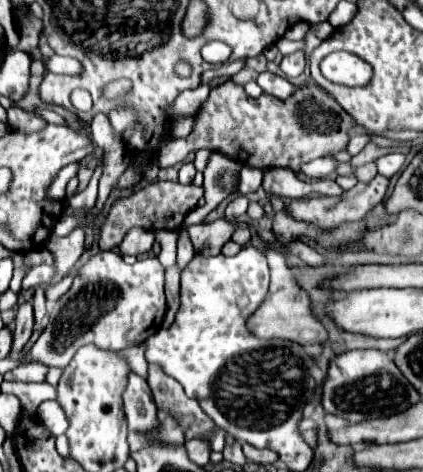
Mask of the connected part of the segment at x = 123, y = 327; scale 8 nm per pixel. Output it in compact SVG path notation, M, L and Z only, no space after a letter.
M99 250L79 270L71 288L55 302L49 312L49 324L41 330L37 342L25 354L21 364L39 362L45 366L65 368L83 344L93 342L99 348L111 350L143 344L163 324L167 308L163 274L165 268L155 256L127 266L121 254L113 250Z

